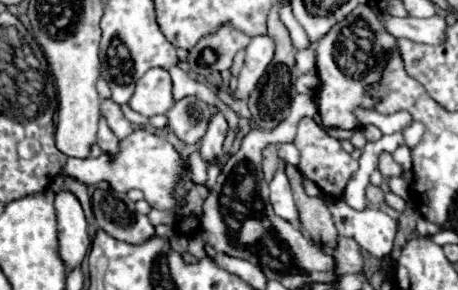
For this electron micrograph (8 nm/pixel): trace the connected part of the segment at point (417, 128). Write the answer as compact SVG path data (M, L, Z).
M416 122L416 124L412 124L412 126L408 126L406 130L404 130L404 138L406 138L406 146L416 146L416 142L420 140L420 136L424 134L424 128L420 126L420 122Z

